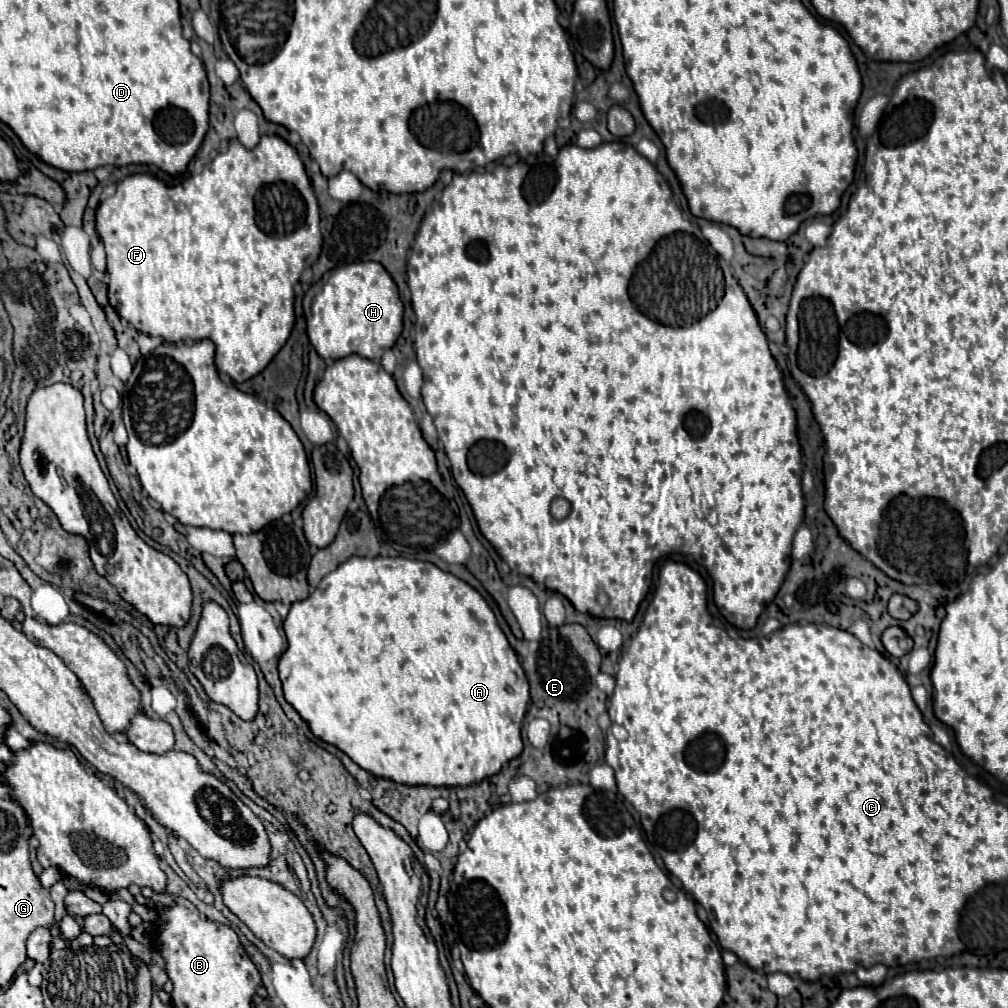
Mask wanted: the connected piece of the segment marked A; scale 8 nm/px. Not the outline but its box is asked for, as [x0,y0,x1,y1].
[278,556,530,786]

